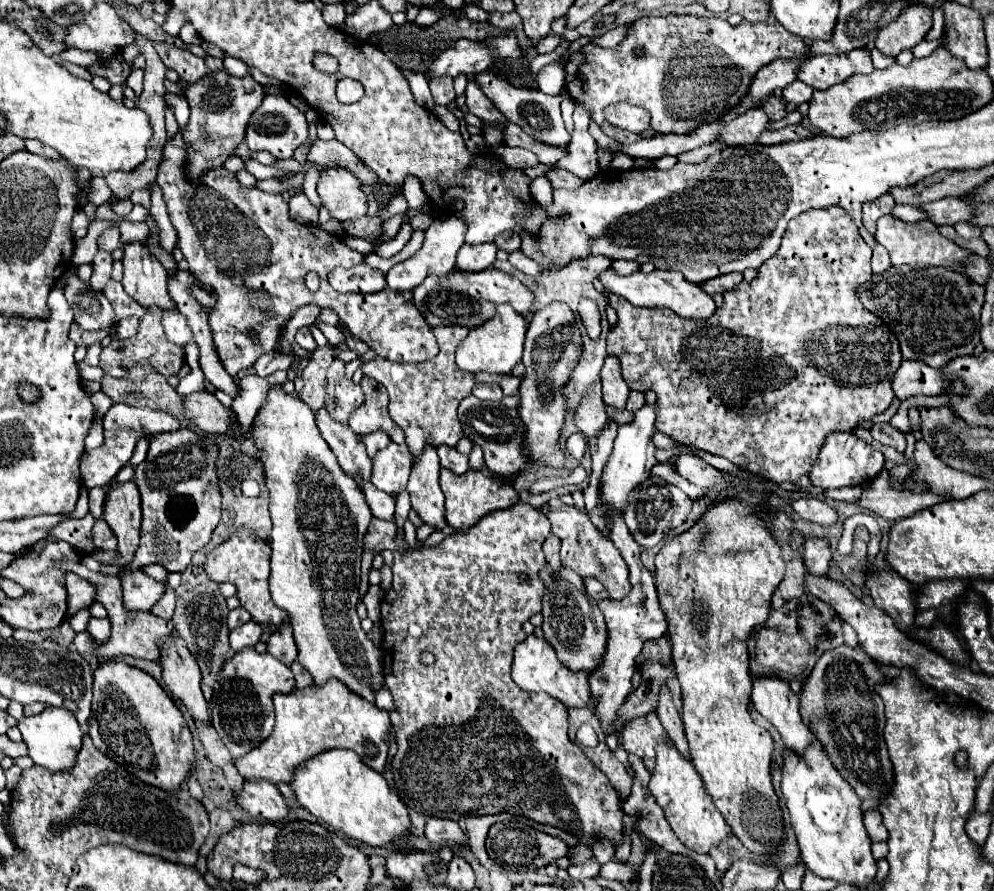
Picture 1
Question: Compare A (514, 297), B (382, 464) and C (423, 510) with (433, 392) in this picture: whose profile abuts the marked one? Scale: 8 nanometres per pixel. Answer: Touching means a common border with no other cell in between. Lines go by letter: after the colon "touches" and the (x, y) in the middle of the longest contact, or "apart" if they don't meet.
A: touches (451, 325)
B: touches (408, 452)
C: touches (423, 451)

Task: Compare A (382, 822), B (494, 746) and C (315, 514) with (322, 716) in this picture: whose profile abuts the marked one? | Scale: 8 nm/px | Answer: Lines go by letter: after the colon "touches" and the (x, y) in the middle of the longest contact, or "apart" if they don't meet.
A: touches (332, 749)
B: touches (390, 721)
C: touches (347, 689)

